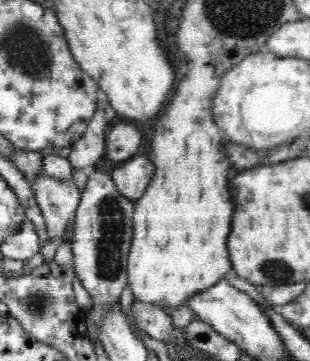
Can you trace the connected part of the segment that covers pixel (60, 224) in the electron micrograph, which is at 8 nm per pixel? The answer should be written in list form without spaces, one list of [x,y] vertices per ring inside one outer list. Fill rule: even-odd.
[[[43,171],[25,176],[34,192],[34,200],[42,218],[46,220],[48,237],[60,236],[68,230],[68,222],[75,220],[81,201],[81,193],[74,179],[58,180]]]

